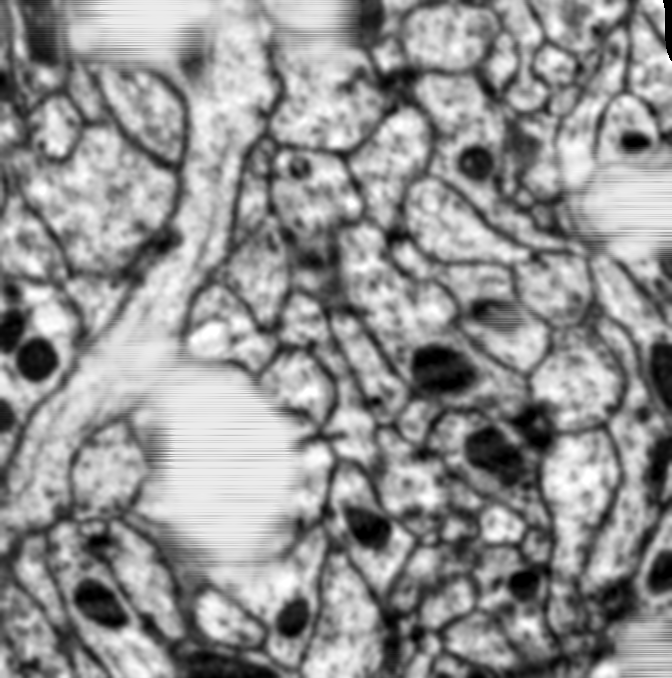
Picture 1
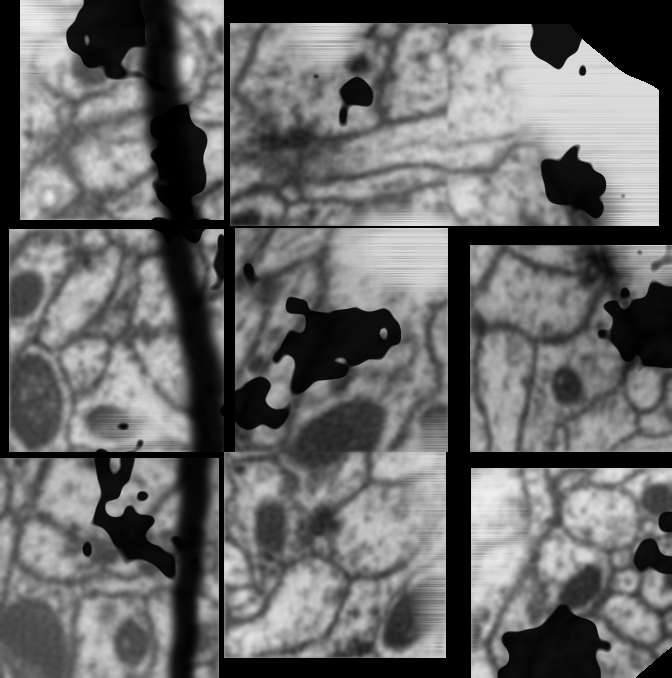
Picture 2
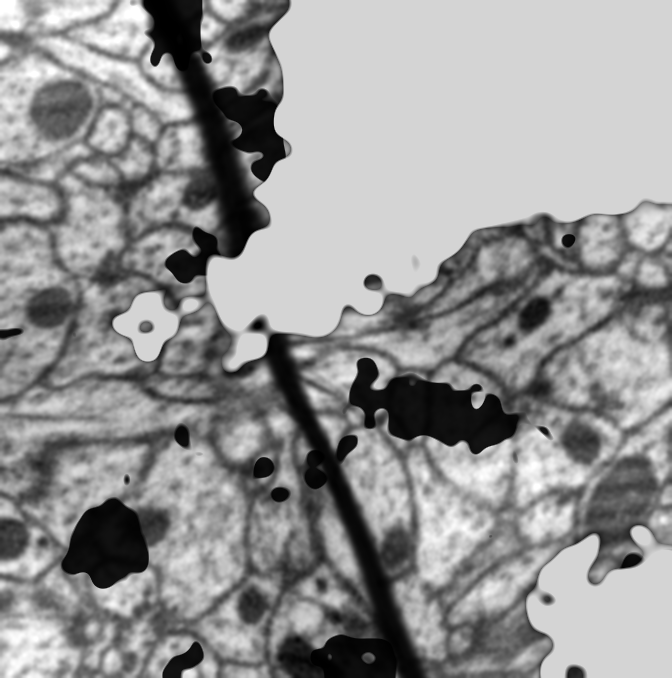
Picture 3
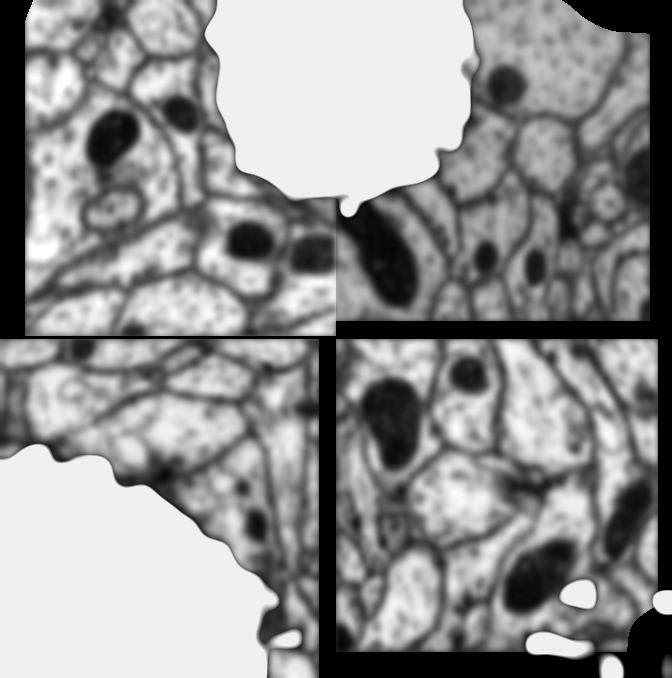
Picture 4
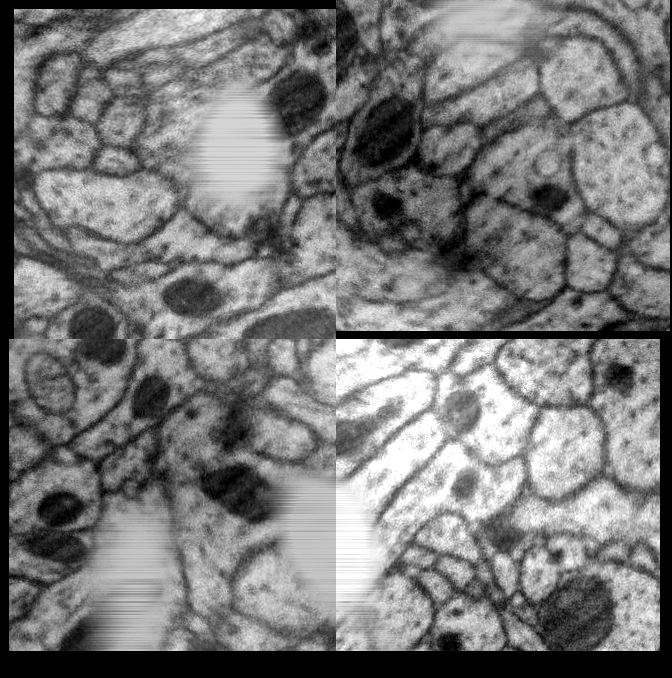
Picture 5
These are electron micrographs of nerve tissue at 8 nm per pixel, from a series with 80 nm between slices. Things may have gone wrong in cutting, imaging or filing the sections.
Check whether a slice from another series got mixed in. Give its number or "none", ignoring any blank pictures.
none

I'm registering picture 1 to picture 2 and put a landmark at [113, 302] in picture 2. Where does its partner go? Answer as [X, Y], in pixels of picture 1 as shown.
[164, 551]

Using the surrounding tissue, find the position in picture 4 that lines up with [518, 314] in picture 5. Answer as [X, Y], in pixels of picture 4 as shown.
[255, 470]

